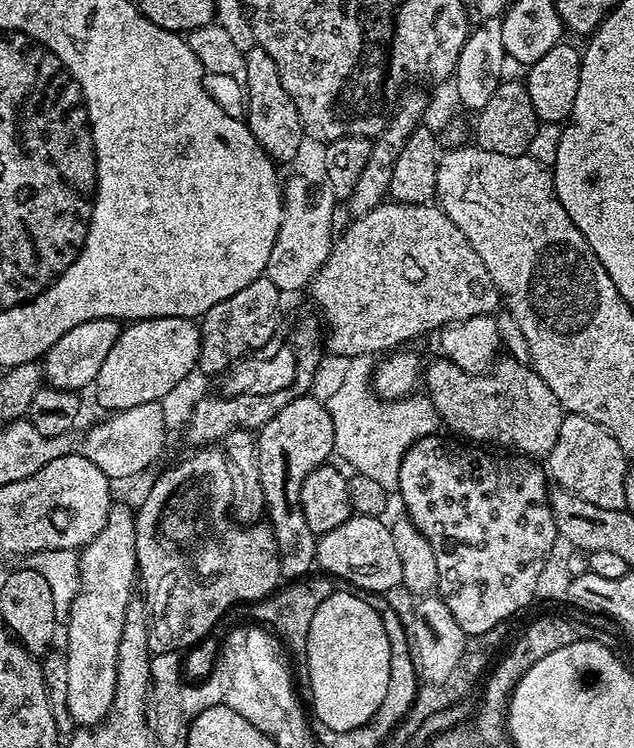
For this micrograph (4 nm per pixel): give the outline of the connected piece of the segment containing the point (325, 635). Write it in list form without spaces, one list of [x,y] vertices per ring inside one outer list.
[[[352,590],[347,591],[333,591],[332,596],[326,598],[326,602],[322,602],[322,606],[318,606],[318,610],[314,610],[314,622],[310,622],[310,630],[308,631],[308,663],[306,665],[308,684],[312,687],[312,708],[316,711],[317,718],[320,719],[319,723],[323,727],[329,728],[330,730],[338,730],[339,732],[365,727],[375,717],[378,706],[382,706],[382,698],[386,698],[386,686],[390,682],[390,654],[392,653],[390,638],[386,634],[383,615],[379,611],[375,612],[363,600],[363,598],[365,599],[363,595],[357,594]]]

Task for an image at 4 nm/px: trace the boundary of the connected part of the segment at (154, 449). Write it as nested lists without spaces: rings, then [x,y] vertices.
[[[146,402],[142,406],[127,408],[109,415],[108,420],[96,424],[80,440],[78,452],[82,458],[89,459],[98,466],[109,480],[128,480],[139,472],[144,472],[164,452],[170,429],[163,421],[160,402]]]

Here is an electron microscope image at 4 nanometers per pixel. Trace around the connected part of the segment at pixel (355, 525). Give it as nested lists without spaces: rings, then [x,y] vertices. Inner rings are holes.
[[[354,514],[342,522],[342,526],[334,526],[334,530],[319,537],[316,541],[316,564],[319,571],[337,581],[349,580],[353,589],[365,593],[383,594],[402,584],[402,562],[398,559],[398,550],[394,550],[392,529],[384,523],[383,519]]]

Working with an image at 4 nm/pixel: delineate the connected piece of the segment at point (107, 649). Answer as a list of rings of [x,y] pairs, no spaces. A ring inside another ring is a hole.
[[[113,503],[108,521],[89,544],[79,549],[80,591],[67,605],[68,645],[62,648],[66,658],[66,702],[73,721],[80,726],[99,724],[112,708],[118,670],[118,642],[122,642],[122,626],[126,622],[128,604],[134,599],[132,583],[138,580],[135,560],[135,518],[131,507]]]

